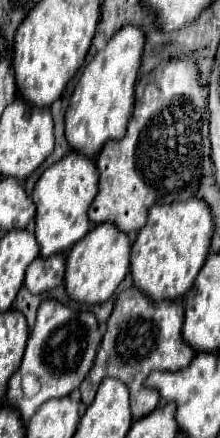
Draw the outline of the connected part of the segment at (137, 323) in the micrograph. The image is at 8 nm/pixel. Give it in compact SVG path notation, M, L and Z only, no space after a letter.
M130 287L130 289L122 291L118 295L114 311L108 319L104 347L100 343L100 349L96 355L96 365L90 369L88 377L80 383L84 405L90 405L94 401L98 385L104 377L116 377L130 391L130 407L132 407L134 419L140 419L140 417L152 413L158 407L160 397L158 397L156 389L144 387L144 379L148 377L148 373L154 369L180 371L194 357L192 347L186 345L180 337L182 319L184 319L184 307L178 301L152 303L148 297L144 297L144 293L138 287Z

